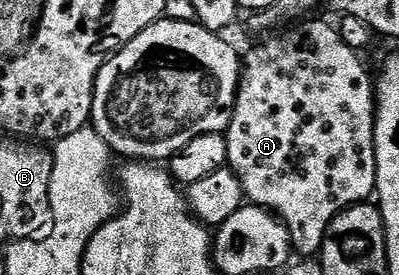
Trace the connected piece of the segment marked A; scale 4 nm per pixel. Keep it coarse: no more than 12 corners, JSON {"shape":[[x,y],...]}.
{"shape":[[305,19],[243,53],[247,203],[312,258],[376,190],[376,90]]}

